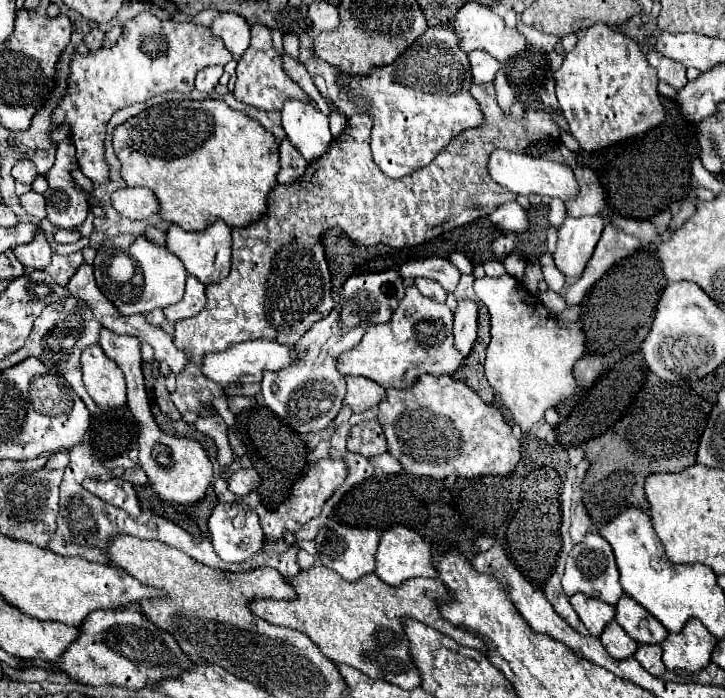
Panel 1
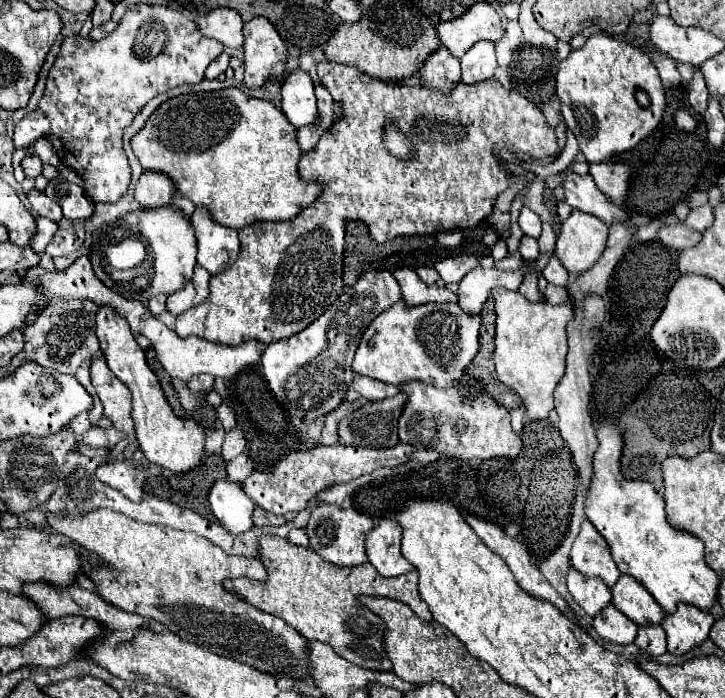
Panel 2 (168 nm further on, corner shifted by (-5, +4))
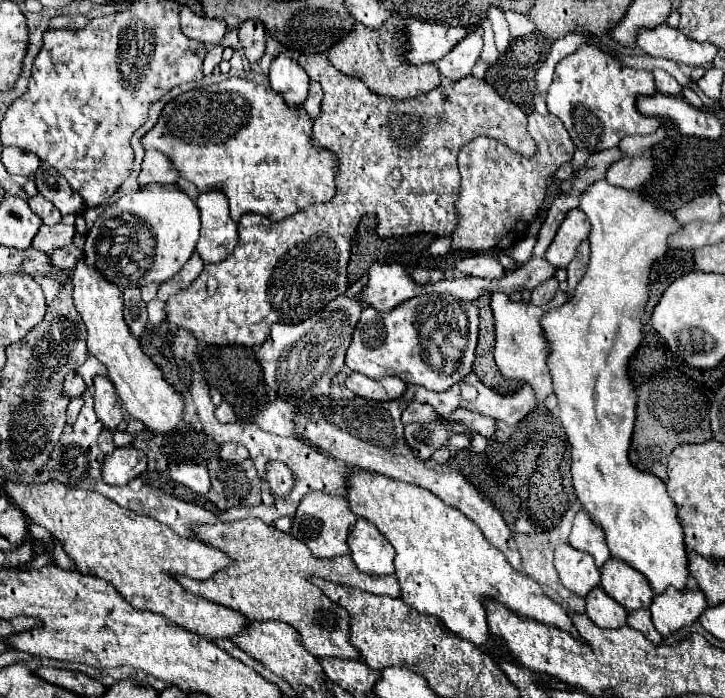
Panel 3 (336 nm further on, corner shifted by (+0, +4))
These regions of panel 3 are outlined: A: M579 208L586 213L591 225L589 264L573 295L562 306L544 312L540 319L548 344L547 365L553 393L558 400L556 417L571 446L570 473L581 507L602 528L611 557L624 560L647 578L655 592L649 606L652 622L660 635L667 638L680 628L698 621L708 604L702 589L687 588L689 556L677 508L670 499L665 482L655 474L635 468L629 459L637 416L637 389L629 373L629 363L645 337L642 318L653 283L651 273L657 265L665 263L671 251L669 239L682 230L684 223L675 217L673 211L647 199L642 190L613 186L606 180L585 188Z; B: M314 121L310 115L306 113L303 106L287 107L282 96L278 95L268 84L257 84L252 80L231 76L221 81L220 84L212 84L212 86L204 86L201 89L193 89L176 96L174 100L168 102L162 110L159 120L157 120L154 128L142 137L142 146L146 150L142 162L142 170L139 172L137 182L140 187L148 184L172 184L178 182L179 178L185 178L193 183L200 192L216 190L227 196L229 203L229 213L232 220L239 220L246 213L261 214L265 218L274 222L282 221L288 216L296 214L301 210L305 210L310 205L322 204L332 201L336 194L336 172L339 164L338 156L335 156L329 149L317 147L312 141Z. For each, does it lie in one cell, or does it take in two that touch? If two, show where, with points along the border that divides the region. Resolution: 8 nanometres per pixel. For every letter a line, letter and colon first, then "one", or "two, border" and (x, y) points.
A: two, border (686, 587), (679, 589), (669, 586), (661, 592), (655, 593)
B: two, border (146, 150), (153, 148), (161, 151), (171, 161), (180, 176)

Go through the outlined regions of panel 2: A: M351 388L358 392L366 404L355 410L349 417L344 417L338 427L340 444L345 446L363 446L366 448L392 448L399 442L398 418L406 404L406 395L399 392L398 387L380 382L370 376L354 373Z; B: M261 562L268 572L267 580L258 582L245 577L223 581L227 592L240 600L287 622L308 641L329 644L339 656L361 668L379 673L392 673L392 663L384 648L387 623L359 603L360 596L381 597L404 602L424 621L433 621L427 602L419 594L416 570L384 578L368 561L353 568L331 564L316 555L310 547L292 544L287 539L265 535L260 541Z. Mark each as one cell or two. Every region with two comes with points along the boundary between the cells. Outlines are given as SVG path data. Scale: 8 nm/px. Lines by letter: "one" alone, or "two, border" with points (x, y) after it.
A: two, border (400, 393), (383, 399), (366, 401)
B: one

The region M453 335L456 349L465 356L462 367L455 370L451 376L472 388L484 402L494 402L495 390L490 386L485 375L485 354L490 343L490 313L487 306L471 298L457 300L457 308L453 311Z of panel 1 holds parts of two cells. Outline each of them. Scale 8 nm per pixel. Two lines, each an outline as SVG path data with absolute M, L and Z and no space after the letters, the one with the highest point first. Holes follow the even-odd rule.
M471 298L457 300L457 308L453 311L453 335L456 349L467 357L477 338L477 318L479 315L479 301Z
M479 303L479 315L477 318L477 338L470 353L464 359L462 367L455 370L451 376L458 379L469 388L472 388L484 402L494 402L495 390L490 386L485 375L485 354L490 343L490 313L487 306Z

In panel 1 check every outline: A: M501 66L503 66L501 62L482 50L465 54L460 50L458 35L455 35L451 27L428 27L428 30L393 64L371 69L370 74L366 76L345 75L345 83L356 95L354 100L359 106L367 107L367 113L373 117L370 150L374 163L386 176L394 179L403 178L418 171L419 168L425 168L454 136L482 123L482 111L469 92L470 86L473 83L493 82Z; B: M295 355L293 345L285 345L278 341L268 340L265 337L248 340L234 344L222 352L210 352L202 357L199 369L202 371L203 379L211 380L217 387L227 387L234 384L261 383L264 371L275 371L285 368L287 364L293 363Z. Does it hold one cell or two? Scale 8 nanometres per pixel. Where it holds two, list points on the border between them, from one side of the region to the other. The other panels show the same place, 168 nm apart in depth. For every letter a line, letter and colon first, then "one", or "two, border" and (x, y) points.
A: two, border (467, 55), (469, 69), (472, 83)
B: one

